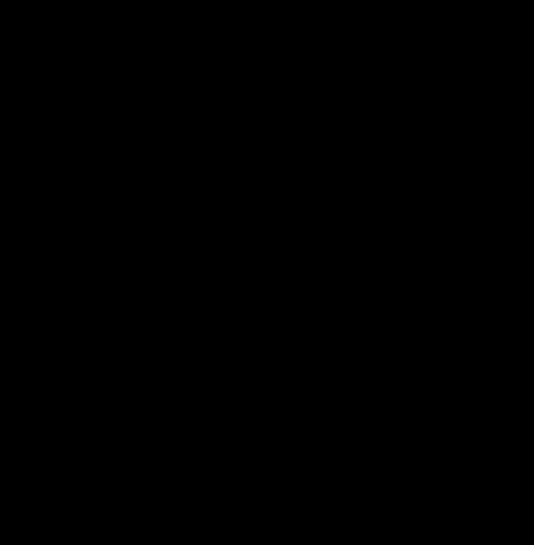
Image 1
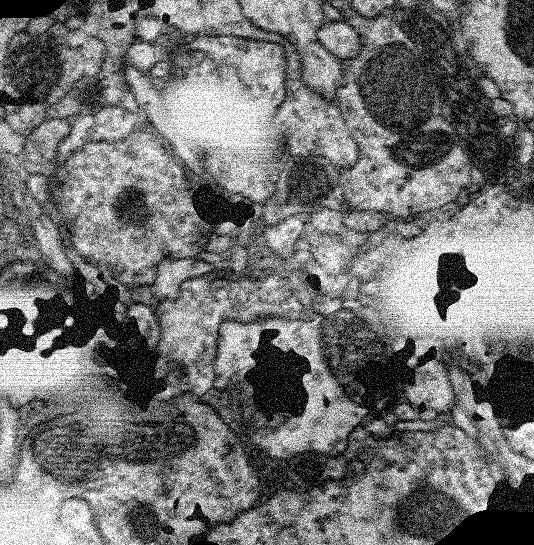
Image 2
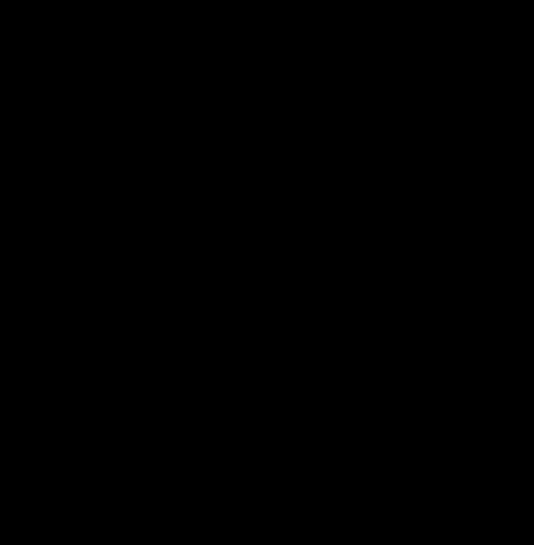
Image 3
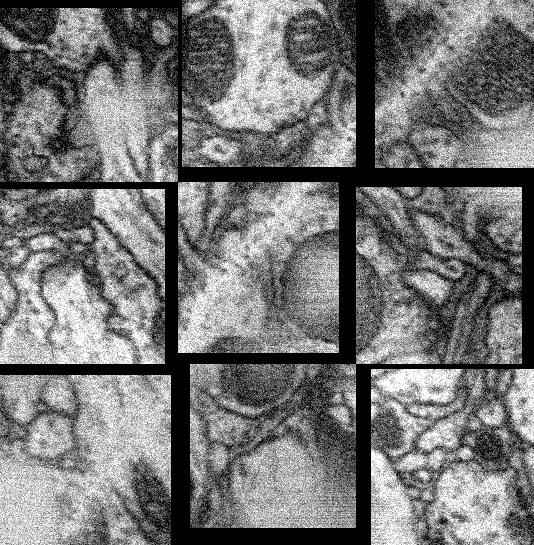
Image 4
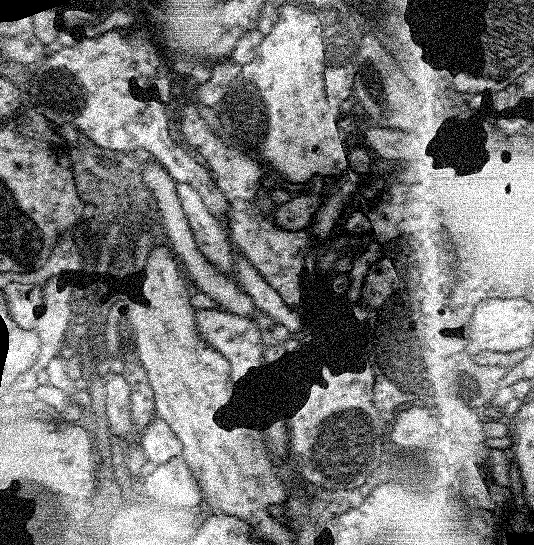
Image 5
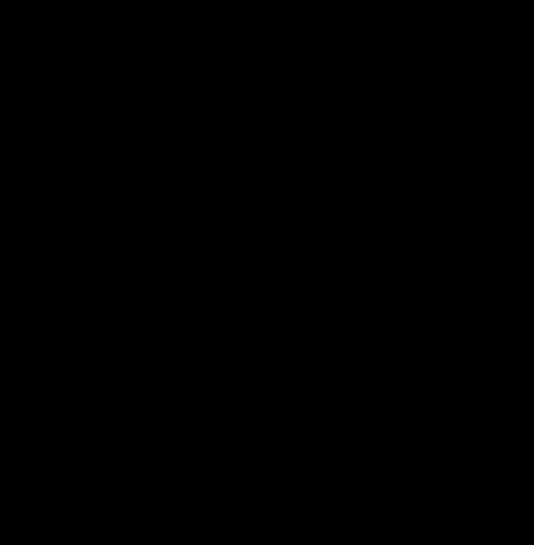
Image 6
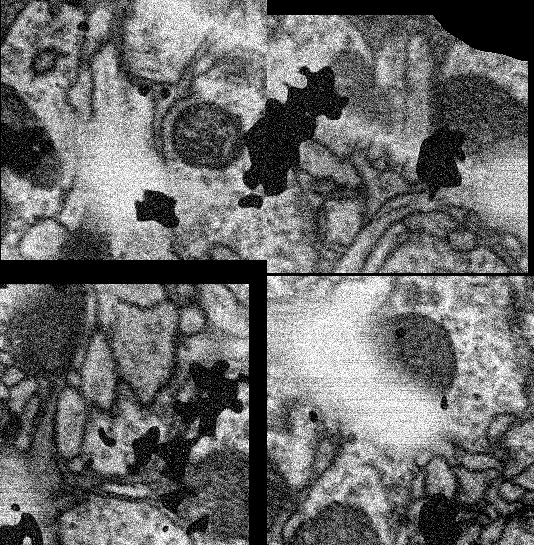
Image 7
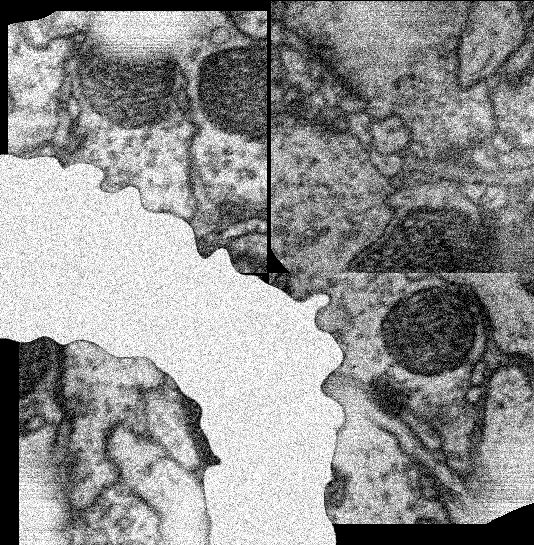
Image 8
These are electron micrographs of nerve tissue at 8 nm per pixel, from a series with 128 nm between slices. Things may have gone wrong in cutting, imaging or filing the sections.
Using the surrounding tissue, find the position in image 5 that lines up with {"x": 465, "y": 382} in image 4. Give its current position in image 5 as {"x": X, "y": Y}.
{"x": 527, "y": 320}

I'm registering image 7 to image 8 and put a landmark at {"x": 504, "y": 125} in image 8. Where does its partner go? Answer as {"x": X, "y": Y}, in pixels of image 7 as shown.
{"x": 389, "y": 223}

